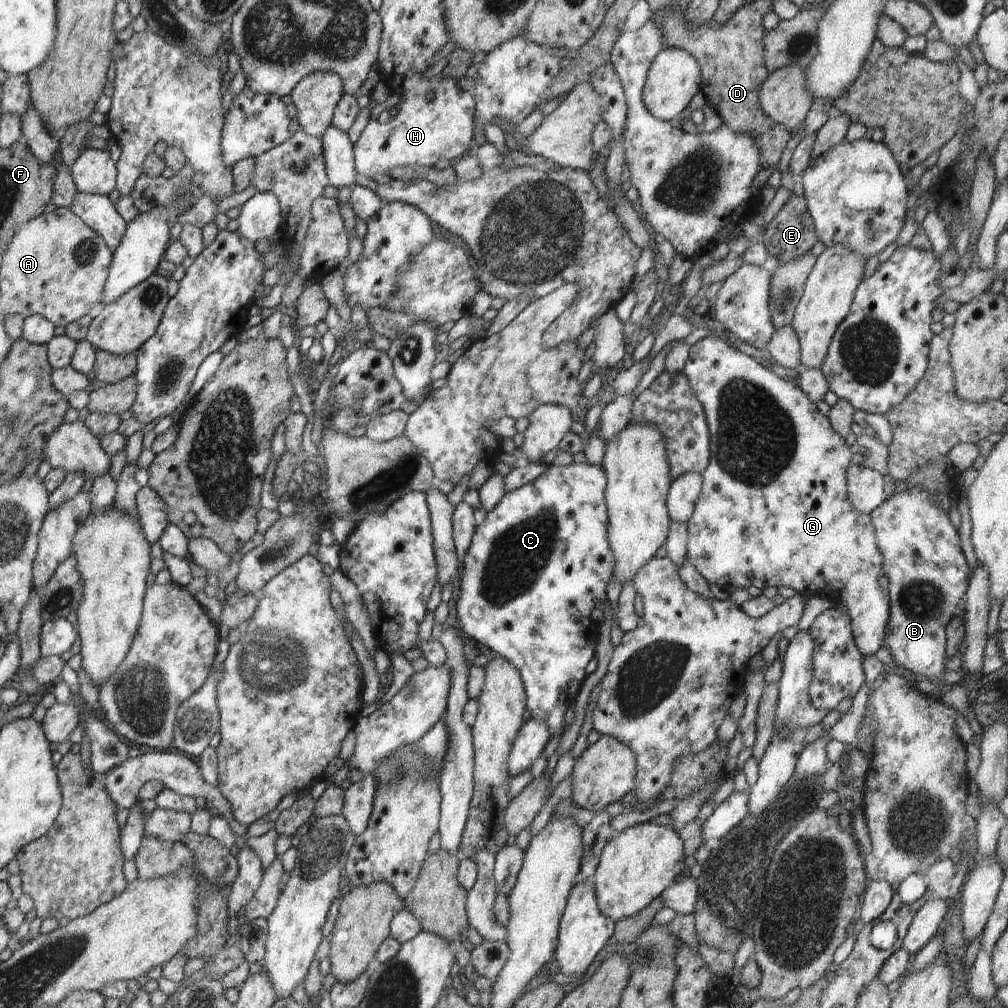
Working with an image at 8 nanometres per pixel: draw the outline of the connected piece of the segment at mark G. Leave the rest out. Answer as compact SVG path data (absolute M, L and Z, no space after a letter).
M709 335L702 338L691 346L689 360L682 373L688 378L692 391L696 394L698 401L702 404L705 412L707 426L710 432L710 459L709 464L702 478L702 489L700 497L696 502L694 513L687 523L687 561L696 568L696 572L708 582L708 585L716 584L724 591L732 591L738 588L749 588L753 586L764 590L767 586L788 587L796 591L804 598L818 593L818 578L826 578L826 594L832 594L840 605L846 606L848 614L852 618L852 636L854 643L861 654L866 656L874 655L884 646L884 640L888 636L888 624L890 624L890 598L888 591L879 587L878 579L883 574L882 554L877 546L875 529L868 514L860 514L852 508L848 502L847 494L847 469L856 460L855 448L848 445L848 441L840 438L828 421L827 416L820 412L817 406L810 401L810 398L788 380L782 380L765 368L763 363L757 362L754 357L740 352L735 346L727 343L722 338Z

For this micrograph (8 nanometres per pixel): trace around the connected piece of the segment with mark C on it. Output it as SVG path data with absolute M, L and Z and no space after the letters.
M574 463L569 466L552 464L537 480L505 494L494 509L488 512L486 520L475 528L470 547L463 561L464 576L462 576L461 590L455 595L455 600L452 602L452 619L457 621L459 631L466 633L476 642L486 645L492 652L497 652L518 670L524 684L526 709L530 710L530 715L534 720L546 724L550 736L563 734L564 716L574 703L587 678L585 669L588 662L595 658L594 648L598 641L597 623L590 618L590 614L595 608L596 601L601 602L607 598L606 588L608 583L613 580L612 564L614 562L612 562L612 550L608 546L606 536L608 534L608 514L606 502L604 502L604 490L606 490L606 476L600 465Z

